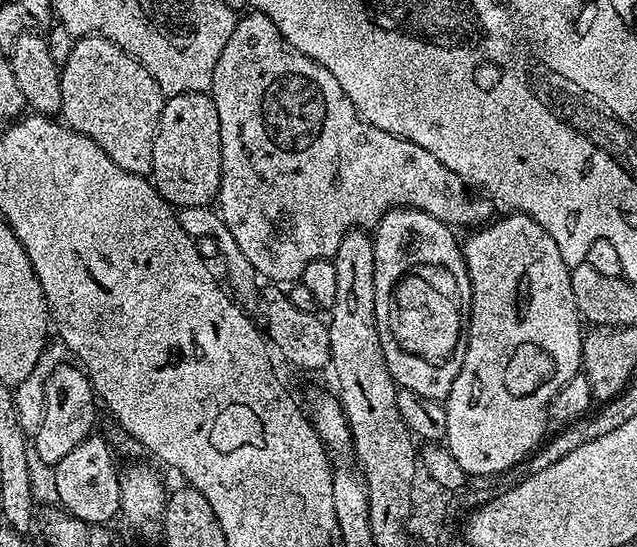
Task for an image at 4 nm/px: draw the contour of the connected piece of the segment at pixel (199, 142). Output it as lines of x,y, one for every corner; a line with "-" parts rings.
174,93
166,100
153,140
151,180
159,195
178,210
214,204
221,186
221,136
219,111
215,111
215,103
209,93

